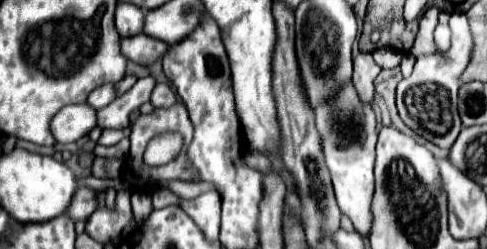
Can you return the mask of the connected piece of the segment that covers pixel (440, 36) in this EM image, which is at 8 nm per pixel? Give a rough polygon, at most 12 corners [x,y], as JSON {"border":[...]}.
{"border":[[437,25],[435,45],[447,51],[451,43],[449,25]]}

